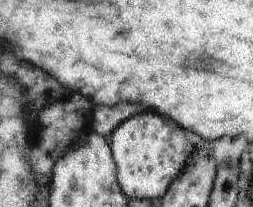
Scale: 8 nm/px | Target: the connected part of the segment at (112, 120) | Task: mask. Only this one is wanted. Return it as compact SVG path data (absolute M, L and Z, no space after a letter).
M130 102L116 106L95 106L92 130L96 134L102 134L102 138L108 138L122 122L132 118L140 110L139 104L130 104Z

